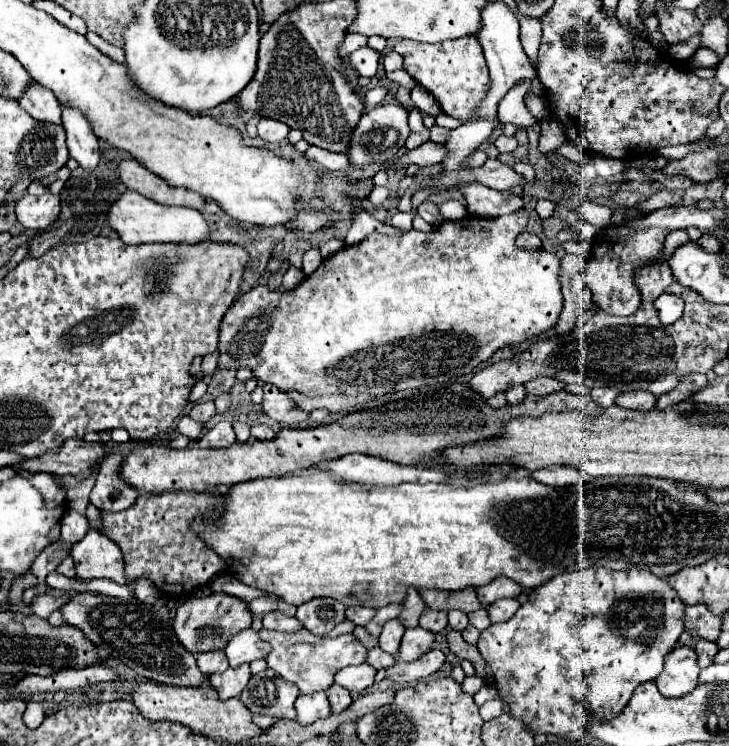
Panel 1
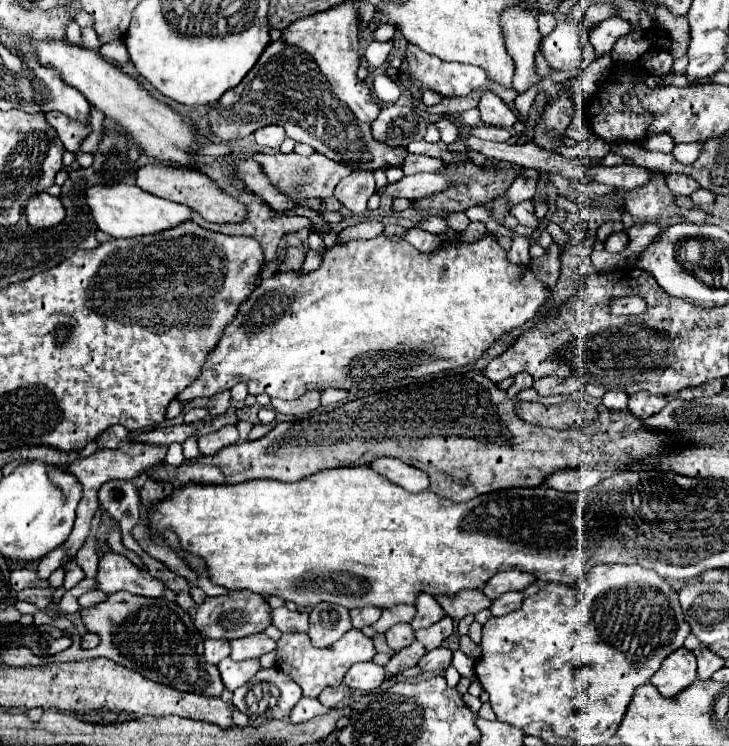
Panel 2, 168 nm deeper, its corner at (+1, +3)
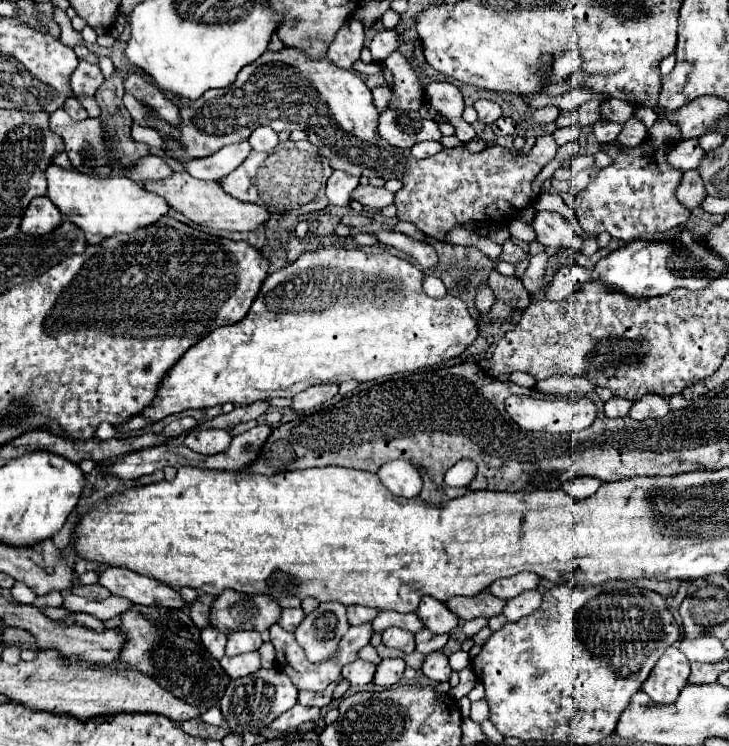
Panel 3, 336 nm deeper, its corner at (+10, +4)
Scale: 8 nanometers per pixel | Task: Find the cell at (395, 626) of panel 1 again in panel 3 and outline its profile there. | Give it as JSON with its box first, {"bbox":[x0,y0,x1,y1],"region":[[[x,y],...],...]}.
{"bbox":[383,627,415,653],"region":[[[389,627],[389,629],[383,631],[383,645],[401,649],[403,653],[411,653],[415,649],[413,633],[409,633],[405,629],[399,629],[399,627]]]}

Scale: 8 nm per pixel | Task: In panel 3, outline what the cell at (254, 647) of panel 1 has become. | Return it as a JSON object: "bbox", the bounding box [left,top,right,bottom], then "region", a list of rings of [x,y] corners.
{"bbox":[225,631,263,657],"region":[[[235,631],[235,633],[229,633],[229,637],[227,637],[225,653],[229,657],[233,657],[233,655],[257,651],[261,647],[261,643],[263,641],[261,641],[261,635],[257,631]]]}

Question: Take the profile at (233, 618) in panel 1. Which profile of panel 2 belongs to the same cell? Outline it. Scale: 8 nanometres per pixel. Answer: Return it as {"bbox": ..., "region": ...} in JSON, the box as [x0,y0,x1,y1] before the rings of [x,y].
{"bbox":[194,590,272,638],"region":[[[250,590],[240,592],[228,592],[218,598],[206,598],[206,602],[198,608],[198,614],[194,616],[194,622],[198,624],[202,636],[206,638],[242,638],[250,634],[264,632],[272,624],[272,608],[268,606],[266,598],[260,594],[254,594]]]}

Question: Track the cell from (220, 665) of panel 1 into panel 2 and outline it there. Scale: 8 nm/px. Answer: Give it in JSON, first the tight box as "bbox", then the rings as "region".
{"bbox":[204,640,230,664],"region":[[[206,640],[206,652],[204,658],[208,664],[218,664],[220,660],[224,660],[226,656],[230,656],[230,644],[228,640]]]}

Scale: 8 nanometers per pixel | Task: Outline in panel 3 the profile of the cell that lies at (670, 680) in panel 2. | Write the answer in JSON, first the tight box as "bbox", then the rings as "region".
{"bbox":[643,645,689,705],"region":[[[671,645],[665,655],[655,663],[649,679],[643,683],[643,691],[657,703],[667,705],[673,703],[679,691],[687,685],[689,677],[689,659],[681,655],[681,651]]]}

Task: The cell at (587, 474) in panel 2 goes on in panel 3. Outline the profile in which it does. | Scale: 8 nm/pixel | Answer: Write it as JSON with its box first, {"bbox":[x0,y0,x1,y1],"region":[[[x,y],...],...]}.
{"bbox":[563,477,601,499],"region":[[[577,477],[571,479],[569,483],[563,483],[563,489],[575,497],[575,499],[585,499],[589,495],[593,495],[601,485],[601,479],[593,479],[593,477]]]}

